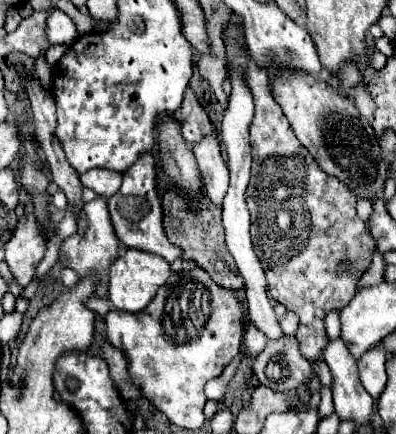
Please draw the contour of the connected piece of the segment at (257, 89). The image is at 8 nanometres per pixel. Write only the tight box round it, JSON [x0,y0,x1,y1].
[246,50,376,358]

